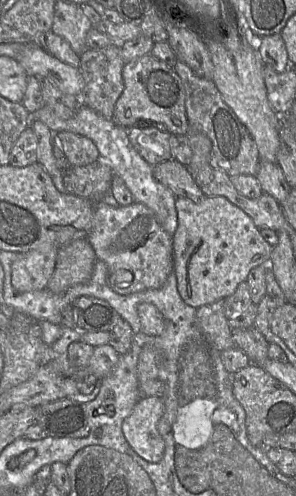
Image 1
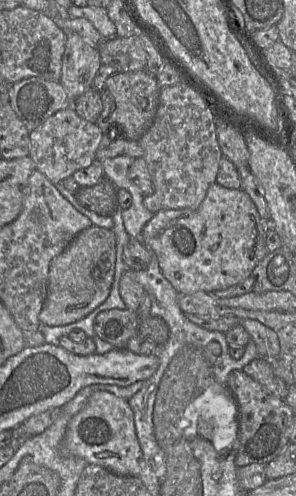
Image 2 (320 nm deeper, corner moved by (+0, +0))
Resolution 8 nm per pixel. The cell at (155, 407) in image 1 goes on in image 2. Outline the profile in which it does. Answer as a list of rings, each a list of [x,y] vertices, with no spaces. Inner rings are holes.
[[[106,391],[94,392],[87,404],[68,422],[62,445],[67,456],[84,459],[122,476],[139,476],[144,456],[136,434],[134,413],[128,400]]]

